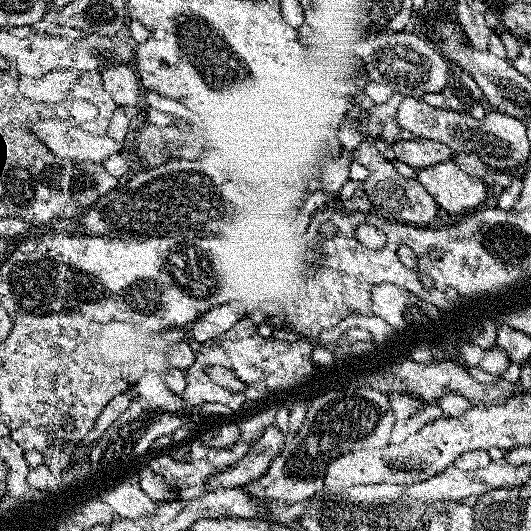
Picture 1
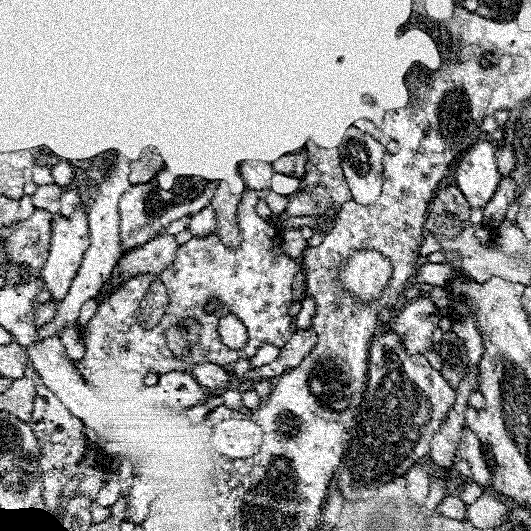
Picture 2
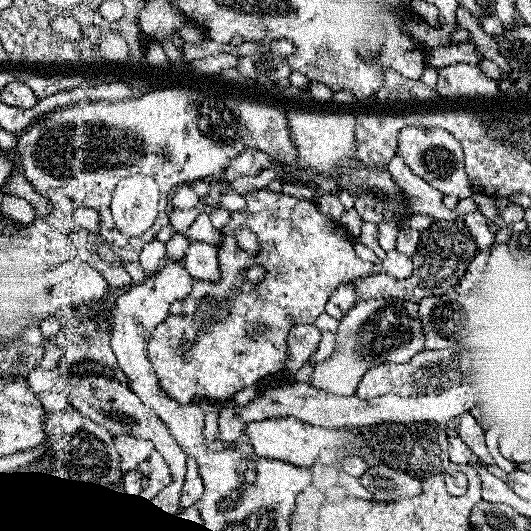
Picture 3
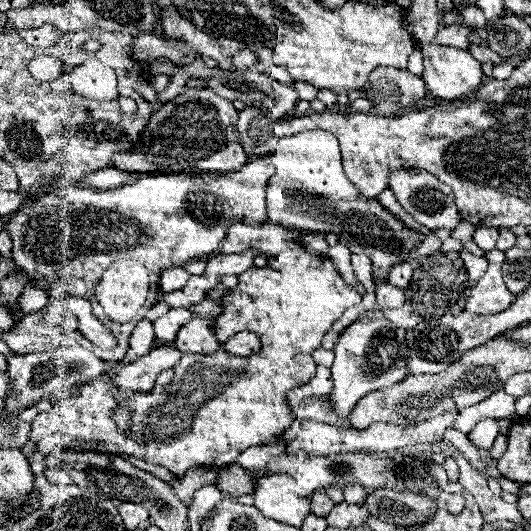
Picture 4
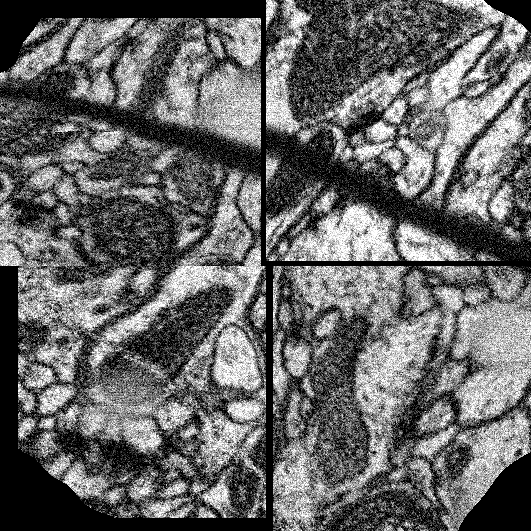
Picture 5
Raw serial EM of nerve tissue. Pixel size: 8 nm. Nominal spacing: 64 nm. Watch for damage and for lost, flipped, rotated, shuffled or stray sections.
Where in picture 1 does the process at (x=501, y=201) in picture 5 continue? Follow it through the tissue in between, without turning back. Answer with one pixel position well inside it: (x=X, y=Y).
(x=470, y=462)

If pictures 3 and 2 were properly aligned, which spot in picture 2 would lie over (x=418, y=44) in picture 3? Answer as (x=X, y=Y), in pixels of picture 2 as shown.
(x=501, y=227)

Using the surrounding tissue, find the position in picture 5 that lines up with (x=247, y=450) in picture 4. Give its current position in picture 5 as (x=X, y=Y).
(x=416, y=397)

